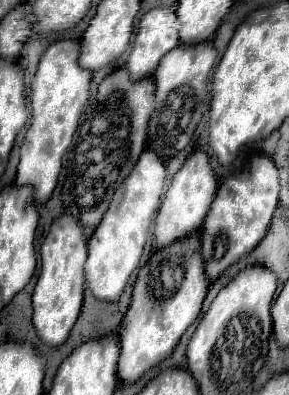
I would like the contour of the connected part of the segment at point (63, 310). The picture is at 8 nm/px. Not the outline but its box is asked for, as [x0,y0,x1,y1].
[31,214,87,346]

